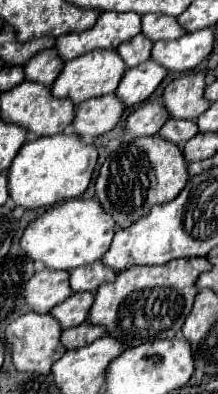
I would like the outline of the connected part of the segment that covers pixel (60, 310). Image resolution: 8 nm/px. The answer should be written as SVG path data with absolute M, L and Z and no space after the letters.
M94 291L74 293L64 303L56 305L50 313L62 323L62 329L70 329L70 327L86 321L92 303L94 303Z

